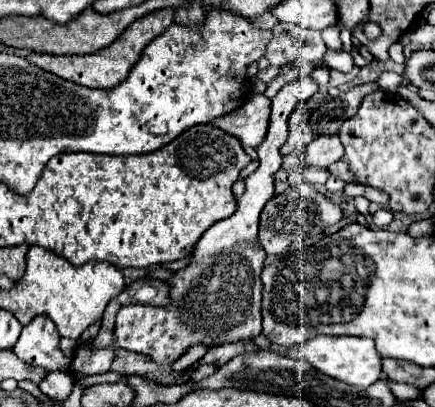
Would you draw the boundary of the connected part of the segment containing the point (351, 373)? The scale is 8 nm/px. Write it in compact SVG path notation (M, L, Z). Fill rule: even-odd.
M355 336L311 338L307 344L301 344L297 348L297 360L309 362L313 368L337 378L339 382L349 382L351 386L361 386L361 388L377 382L381 374L381 356L377 354L371 338L355 338Z

